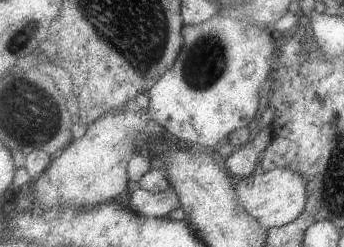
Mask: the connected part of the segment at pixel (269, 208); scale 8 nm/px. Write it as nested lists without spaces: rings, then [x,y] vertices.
[[[291,169],[259,170],[251,178],[238,179],[236,190],[249,214],[258,219],[266,230],[284,227],[297,220],[309,201],[306,180]]]

